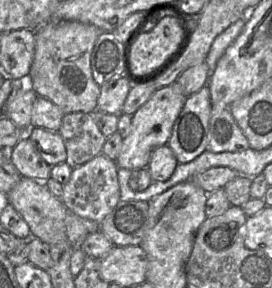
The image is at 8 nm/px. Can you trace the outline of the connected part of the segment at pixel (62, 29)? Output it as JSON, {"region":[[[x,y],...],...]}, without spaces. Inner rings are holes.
{"region":[[[52,21],[35,32],[35,53],[29,77],[32,90],[53,102],[62,113],[92,113],[97,108],[100,86],[94,81],[91,54],[101,31],[78,21]]]}

